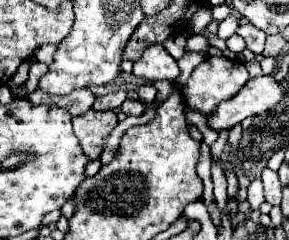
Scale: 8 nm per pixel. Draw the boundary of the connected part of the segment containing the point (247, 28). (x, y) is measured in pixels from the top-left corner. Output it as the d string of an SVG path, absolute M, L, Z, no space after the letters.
M241 22L241 26L237 28L237 34L245 40L247 48L253 52L253 54L261 54L263 52L263 46L265 46L265 32L263 30L257 30L253 24L249 22Z

